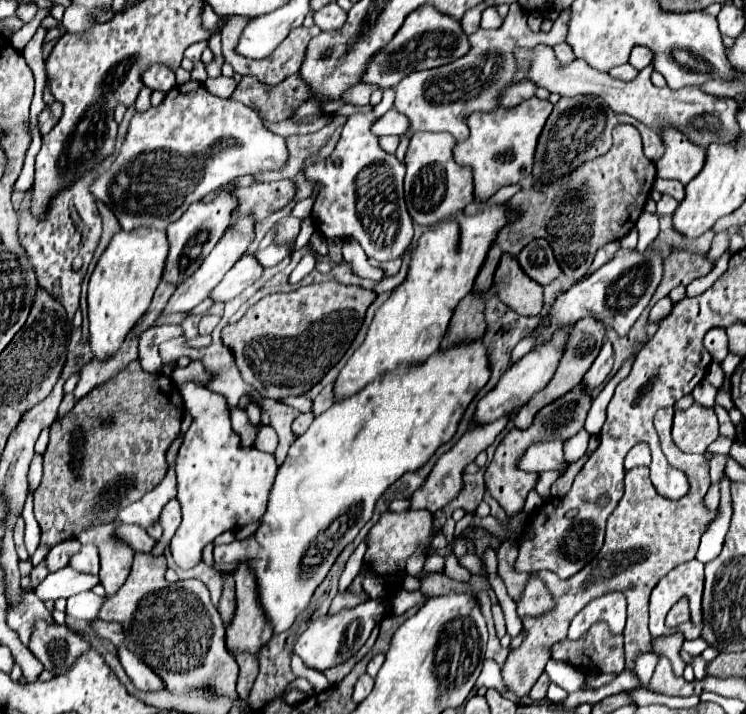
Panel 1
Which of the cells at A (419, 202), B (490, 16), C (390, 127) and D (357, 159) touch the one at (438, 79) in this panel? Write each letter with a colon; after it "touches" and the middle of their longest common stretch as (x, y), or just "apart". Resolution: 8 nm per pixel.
A: touches (436, 132)
B: touches (493, 27)
C: touches (406, 117)
D: touches (394, 97)

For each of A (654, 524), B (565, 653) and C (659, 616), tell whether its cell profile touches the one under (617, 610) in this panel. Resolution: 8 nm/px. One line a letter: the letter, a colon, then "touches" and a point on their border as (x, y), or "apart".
A: touches (598, 598)
B: touches (590, 630)
C: apart

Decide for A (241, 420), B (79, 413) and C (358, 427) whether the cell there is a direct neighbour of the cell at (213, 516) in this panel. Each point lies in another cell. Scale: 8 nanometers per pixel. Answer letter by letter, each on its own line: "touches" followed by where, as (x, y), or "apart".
A: touches (236, 432)
B: touches (181, 397)
C: touches (268, 493)

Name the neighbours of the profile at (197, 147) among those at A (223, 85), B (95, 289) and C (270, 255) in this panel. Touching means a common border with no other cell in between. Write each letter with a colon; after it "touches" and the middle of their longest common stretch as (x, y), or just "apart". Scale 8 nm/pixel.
A: touches (214, 94)
B: touches (143, 227)
C: apart

